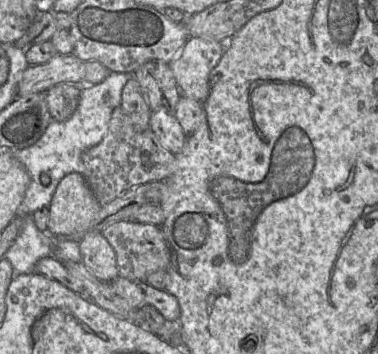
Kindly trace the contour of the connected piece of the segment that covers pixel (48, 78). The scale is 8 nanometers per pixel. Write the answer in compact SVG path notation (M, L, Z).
M73 53L57 54L49 61L38 65L29 65L17 86L17 96L26 96L37 92L47 92L58 83L84 85L85 61Z

